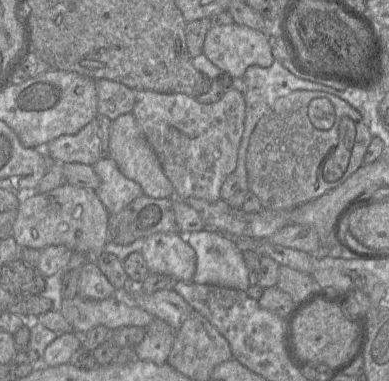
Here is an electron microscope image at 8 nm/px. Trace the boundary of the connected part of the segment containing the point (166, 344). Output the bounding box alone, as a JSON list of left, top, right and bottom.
[134,318,175,365]

